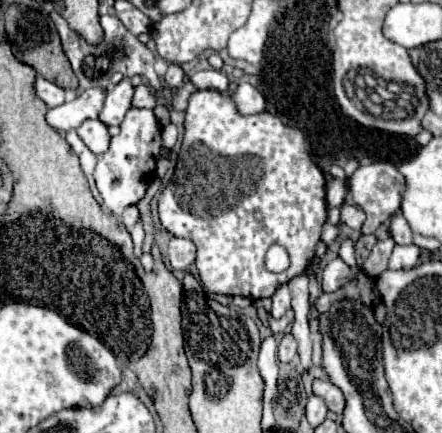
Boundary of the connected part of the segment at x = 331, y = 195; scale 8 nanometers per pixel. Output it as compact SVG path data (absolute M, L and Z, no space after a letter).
M334 179L334 181L326 187L326 207L330 209L330 207L336 207L336 205L344 203L346 193L348 193L348 189L346 189L346 181L342 181L342 179Z

